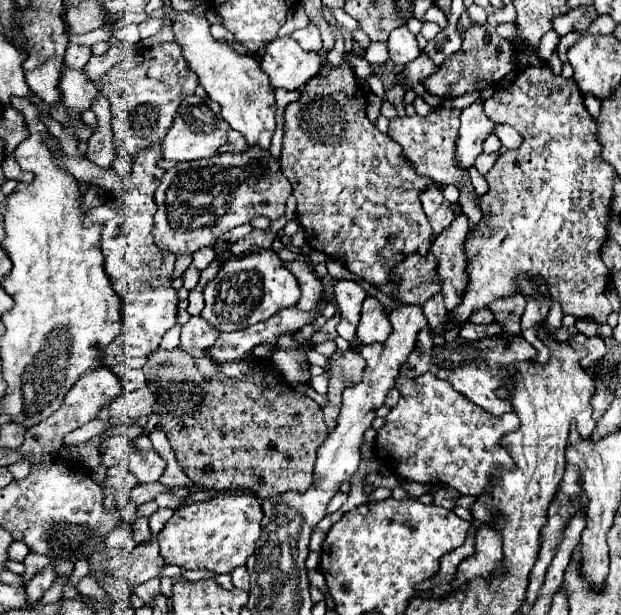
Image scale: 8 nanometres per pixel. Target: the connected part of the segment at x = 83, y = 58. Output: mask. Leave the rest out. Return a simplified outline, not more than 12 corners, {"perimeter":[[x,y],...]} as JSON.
{"perimeter":[[67,45],[65,63],[83,69],[91,57],[89,47]]}

